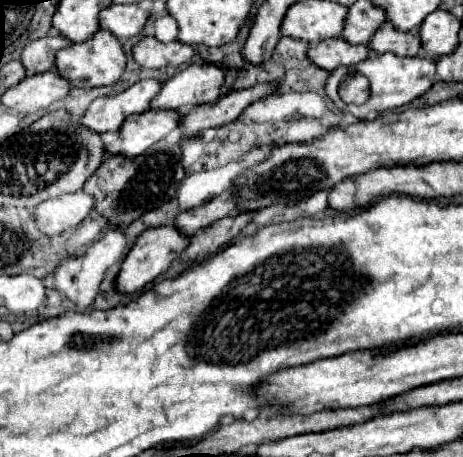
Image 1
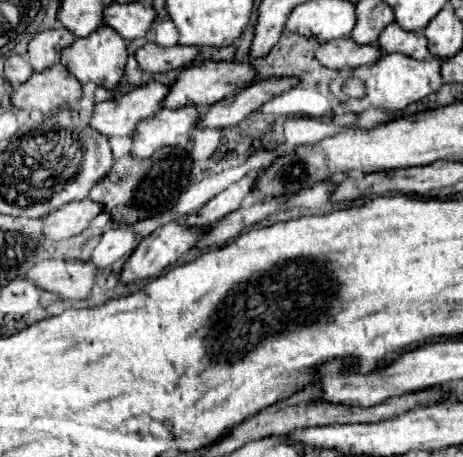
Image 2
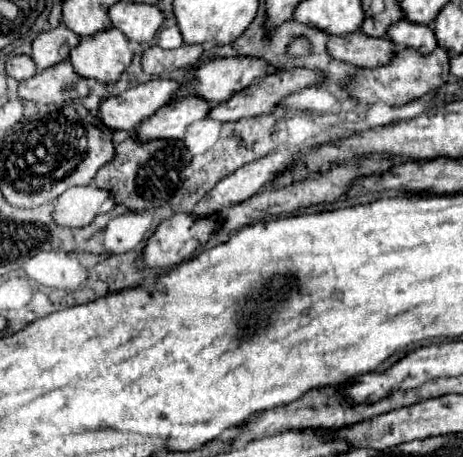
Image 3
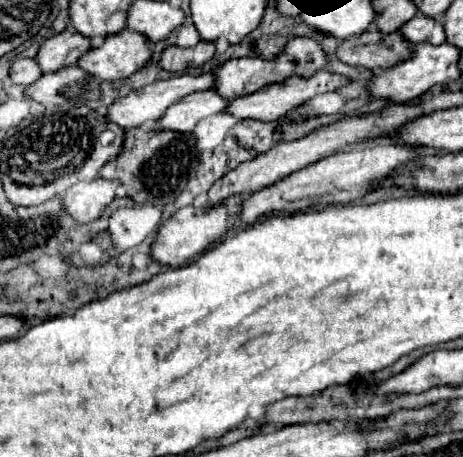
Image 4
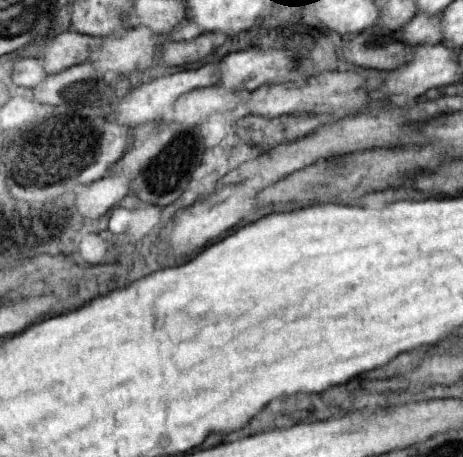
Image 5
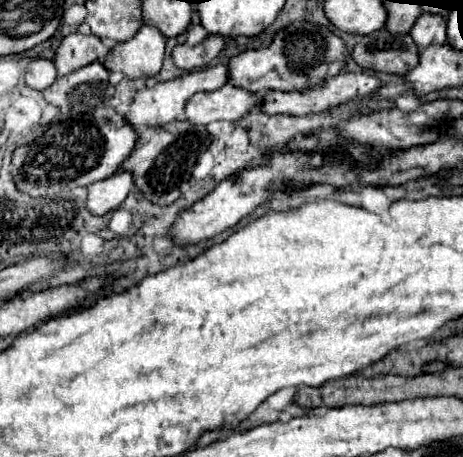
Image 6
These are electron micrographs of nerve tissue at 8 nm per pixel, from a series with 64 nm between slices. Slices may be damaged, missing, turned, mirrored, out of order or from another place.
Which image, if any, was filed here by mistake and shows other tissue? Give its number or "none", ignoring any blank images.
none

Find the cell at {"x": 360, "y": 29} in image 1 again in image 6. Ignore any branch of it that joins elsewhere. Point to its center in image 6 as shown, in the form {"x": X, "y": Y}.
{"x": 403, "y": 10}

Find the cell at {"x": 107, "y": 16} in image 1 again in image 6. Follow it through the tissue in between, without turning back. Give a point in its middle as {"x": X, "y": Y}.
{"x": 171, "y": 15}

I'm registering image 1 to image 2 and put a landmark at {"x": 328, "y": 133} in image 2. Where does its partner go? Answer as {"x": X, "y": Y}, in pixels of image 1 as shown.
{"x": 330, "y": 134}

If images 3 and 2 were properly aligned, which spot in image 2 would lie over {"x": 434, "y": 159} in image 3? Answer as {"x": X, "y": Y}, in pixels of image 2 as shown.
{"x": 432, "y": 161}

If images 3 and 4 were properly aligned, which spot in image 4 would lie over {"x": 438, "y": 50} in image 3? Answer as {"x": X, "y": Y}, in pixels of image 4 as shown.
{"x": 443, "y": 47}

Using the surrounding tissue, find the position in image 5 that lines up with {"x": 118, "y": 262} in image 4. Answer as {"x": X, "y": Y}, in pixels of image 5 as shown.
{"x": 118, "y": 260}

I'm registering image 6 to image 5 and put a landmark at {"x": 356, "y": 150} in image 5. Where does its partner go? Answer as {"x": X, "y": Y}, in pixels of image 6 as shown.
{"x": 354, "y": 149}

